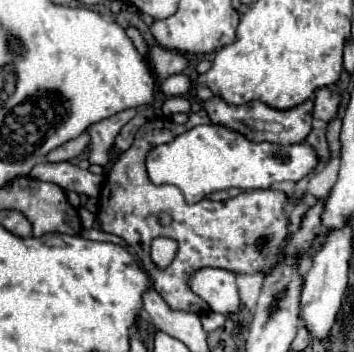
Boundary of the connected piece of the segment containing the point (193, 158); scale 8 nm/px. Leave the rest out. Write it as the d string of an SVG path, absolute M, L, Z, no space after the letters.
M198 125L198 127L182 133L174 141L154 147L146 157L146 169L148 169L148 177L154 185L164 185L164 183L176 185L178 189L182 189L186 203L198 203L198 201L206 199L210 193L230 189L230 187L248 191L248 189L268 189L272 183L278 183L278 181L300 181L302 177L306 177L310 171L316 169L318 161L320 159L318 159L314 147L310 147L306 141L298 143L298 145L286 145L286 147L272 145L272 143L250 143L244 135L240 135L236 131L228 131L222 125Z

